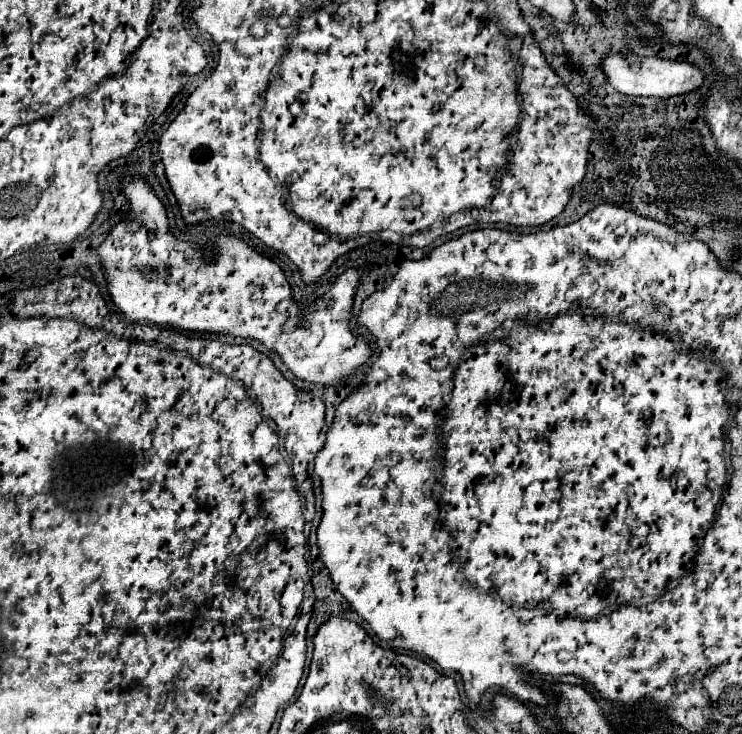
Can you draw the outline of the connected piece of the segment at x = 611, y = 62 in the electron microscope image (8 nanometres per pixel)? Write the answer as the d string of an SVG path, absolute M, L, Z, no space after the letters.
M608 53L602 63L600 63L608 83L624 93L624 95L640 95L640 97L676 97L682 93L688 93L692 89L698 89L702 85L702 73L700 69L692 67L686 61L668 61L668 59L658 59L658 57L638 57L638 55L628 55L622 57L618 53Z

